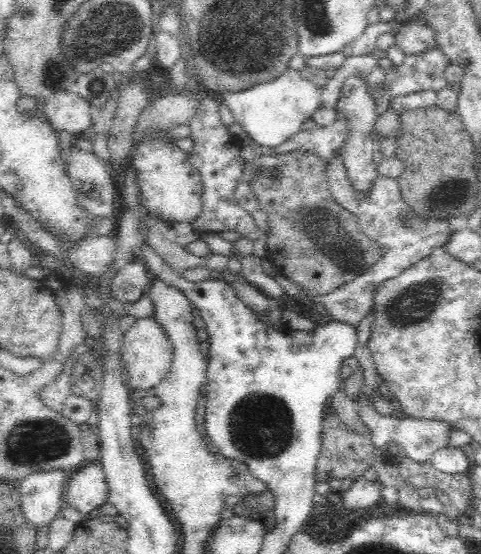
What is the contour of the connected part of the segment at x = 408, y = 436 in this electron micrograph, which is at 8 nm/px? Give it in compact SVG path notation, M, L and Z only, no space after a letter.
M366 394L357 401L356 405L358 406L359 416L361 416L363 424L371 430L371 440L375 451L385 450L385 445L389 441L394 441L394 443L401 445L409 460L422 463L430 460L439 449L448 447L447 439L449 439L450 432L454 429L449 423L427 419L393 419L391 416L383 417L383 415L375 412L371 403L366 399Z

